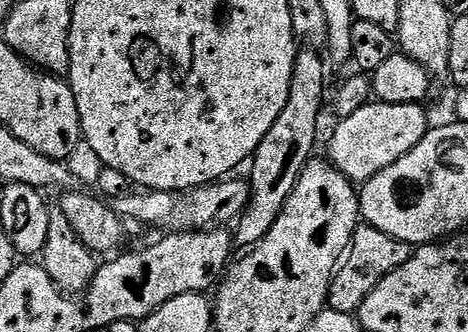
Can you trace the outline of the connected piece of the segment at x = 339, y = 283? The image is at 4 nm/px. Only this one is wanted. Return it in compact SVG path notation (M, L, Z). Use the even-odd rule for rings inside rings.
M360 224L355 230L350 250L347 251L331 280L327 306L337 312L355 314L369 296L369 292L373 292L373 288L377 288L377 284L381 284L381 280L385 280L389 272L401 268L401 264L405 264L405 260L409 260L412 253L411 244L393 239L375 227Z

